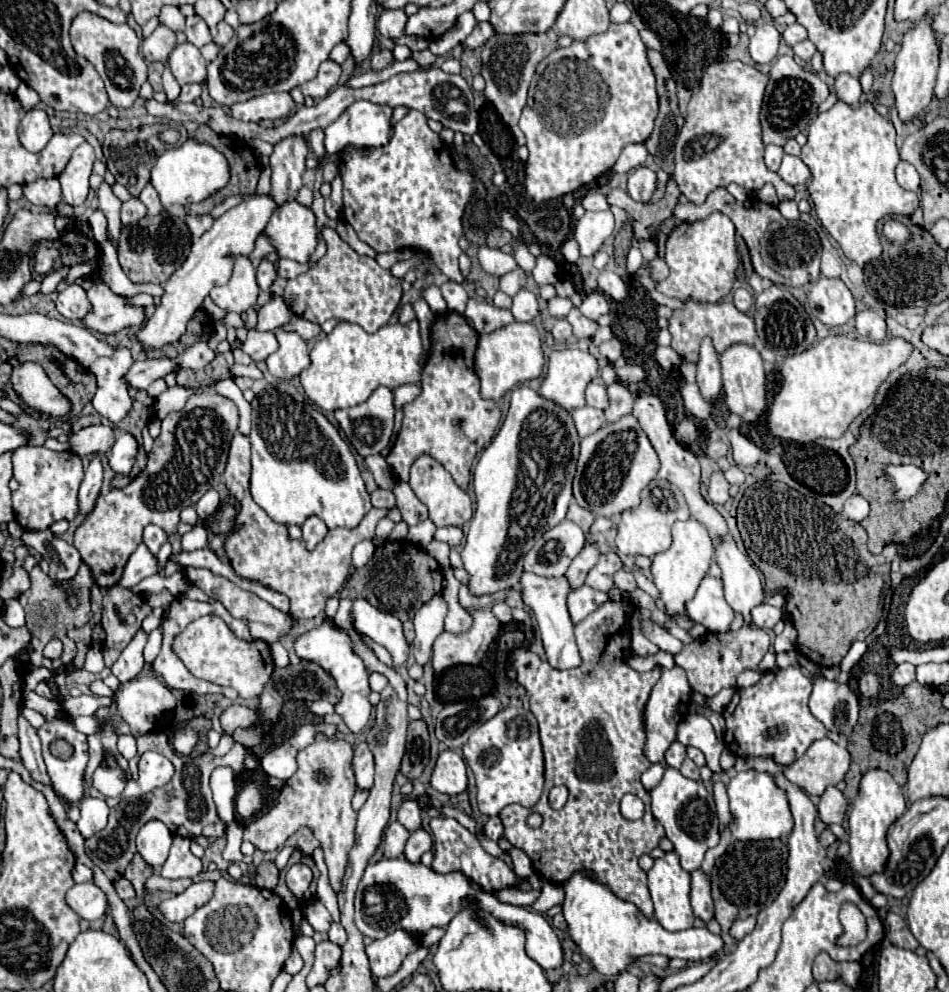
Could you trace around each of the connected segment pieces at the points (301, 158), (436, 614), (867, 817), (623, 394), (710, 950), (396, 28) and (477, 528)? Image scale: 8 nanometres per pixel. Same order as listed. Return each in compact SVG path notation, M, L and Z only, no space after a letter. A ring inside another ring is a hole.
M291 135L275 145L273 155L269 157L269 167L273 171L271 195L277 199L277 203L297 197L307 153L309 145L301 135Z
M435 595L427 601L413 617L415 623L415 639L413 639L413 655L419 665L425 665L431 659L431 647L435 639L443 633L443 619L447 613L447 603L441 595Z
M881 769L867 771L861 779L859 793L853 801L853 809L849 815L849 861L857 875L871 877L875 873L885 871L885 865L889 859L889 847L887 847L885 835L887 835L889 825L897 821L903 813L905 813L905 799L895 779L887 771L881 771Z
M615 381L613 385L609 385L607 395L609 395L609 401L611 401L611 407L609 407L609 411L605 411L605 415L607 415L609 421L617 421L621 415L631 413L635 399L633 399L631 391L621 381Z
M591 871L573 873L573 877L563 883L563 889L563 915L569 925L567 933L579 947L579 951L603 975L619 975L627 967L627 963L639 955L659 953L665 957L679 957L685 961L703 963L721 953L725 947L723 939L709 933L705 927L691 927L677 933L665 931L657 919L645 917L633 903L619 899L607 885L595 881Z
M383 9L383 13L379 15L377 31L383 37L395 39L395 37L401 37L403 35L405 23L407 23L407 15L405 15L403 9Z
M517 385L511 393L511 407L507 411L507 417L499 429L499 433L495 435L495 439L491 441L491 445L481 453L479 463L475 465L473 471L473 487L475 487L475 497L477 497L477 511L473 515L467 539L465 539L465 547L461 551L461 559L463 559L463 567L467 569L467 573L471 575L469 581L469 591L473 595L487 595L487 593L497 593L497 591L505 591L511 585L519 585L519 577L523 571L523 553L527 553L535 541L535 535L543 535L547 529L555 527L557 523L561 523L565 519L567 507L574 499L572 493L573 476L576 471L576 463L580 453L580 438L577 437L575 425L571 415L557 405L553 401L547 401L545 397L541 397L535 389L531 389L529 385ZM543 408L545 411L555 413L562 421L571 443L571 455L563 459L563 467L553 467L553 473L545 473L539 475L539 483L535 489L519 489L519 435L521 435L521 427L527 419L527 415L535 409Z

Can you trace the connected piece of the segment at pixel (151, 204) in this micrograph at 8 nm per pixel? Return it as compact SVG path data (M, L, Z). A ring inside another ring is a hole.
M147 185L143 191L141 191L141 195L139 195L139 201L147 207L147 215L159 215L161 213L161 201L159 201L159 195L157 195L157 191L151 187L151 185Z

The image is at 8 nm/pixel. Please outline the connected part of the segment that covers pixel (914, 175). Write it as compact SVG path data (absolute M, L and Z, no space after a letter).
M901 161L897 165L897 183L907 191L919 191L919 173L911 163Z

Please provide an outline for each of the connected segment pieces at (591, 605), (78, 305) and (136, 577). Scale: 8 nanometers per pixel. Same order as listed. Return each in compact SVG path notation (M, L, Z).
M581 585L579 589L573 589L567 597L567 607L569 607L569 615L571 615L573 623L585 619L591 611L595 611L607 599L609 599L607 593L591 589L587 585Z
M69 285L65 291L59 293L57 301L57 311L65 317L65 319L83 319L85 313L89 311L89 301L87 301L87 295L81 287L77 285Z
M141 543L129 557L127 565L125 565L125 571L123 571L123 577L117 585L121 587L133 587L137 585L139 581L143 581L145 577L149 575L155 575L157 573L157 557L145 547L145 543Z

